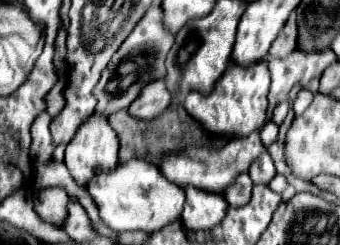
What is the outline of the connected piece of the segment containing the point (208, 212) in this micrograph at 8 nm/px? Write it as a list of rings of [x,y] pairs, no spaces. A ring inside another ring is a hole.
[[[192,185],[182,189],[186,193],[186,203],[180,219],[188,229],[212,229],[224,219],[228,203],[224,197],[220,197],[220,193],[206,193]]]

